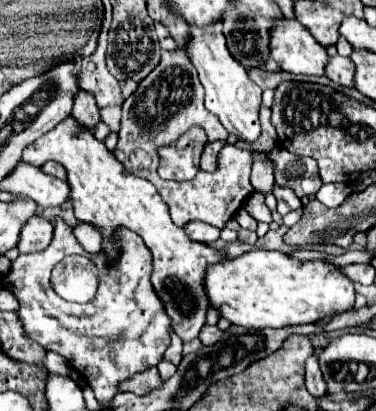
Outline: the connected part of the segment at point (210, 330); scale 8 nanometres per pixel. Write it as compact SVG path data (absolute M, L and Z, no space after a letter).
M204 326L198 338L200 338L200 342L202 342L204 346L212 346L214 342L218 342L220 336L222 336L222 330L220 330L218 326Z

